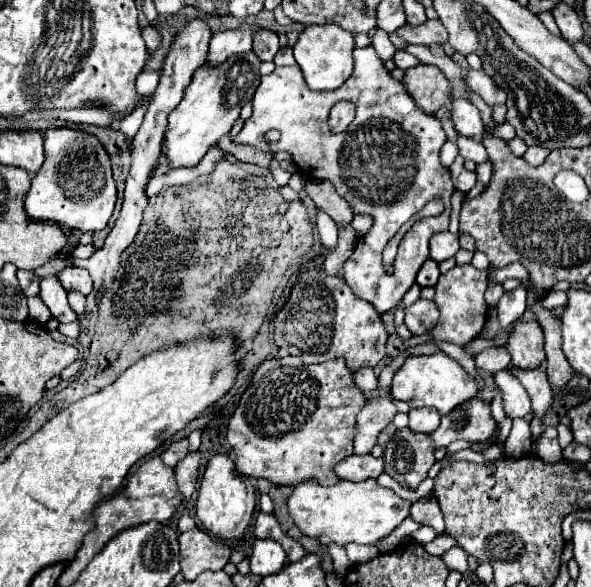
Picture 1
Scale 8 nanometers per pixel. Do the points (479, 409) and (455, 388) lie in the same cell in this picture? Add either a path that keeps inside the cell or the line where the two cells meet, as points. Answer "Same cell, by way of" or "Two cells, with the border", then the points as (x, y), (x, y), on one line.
Two cells, with the border (442, 417), (452, 412), (453, 408), (456, 408), (459, 404), (465, 403), (465, 400), (473, 399), (473, 396), (478, 394)

